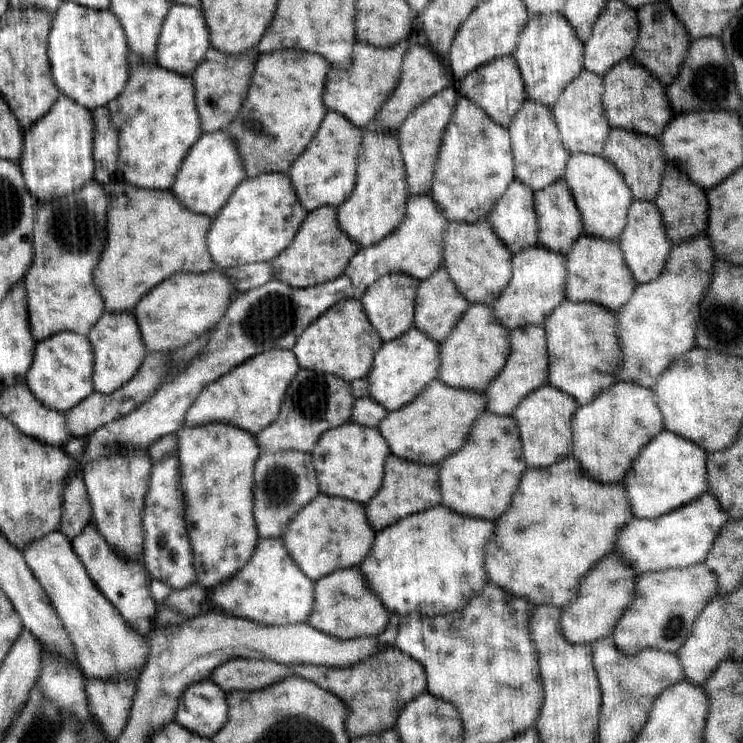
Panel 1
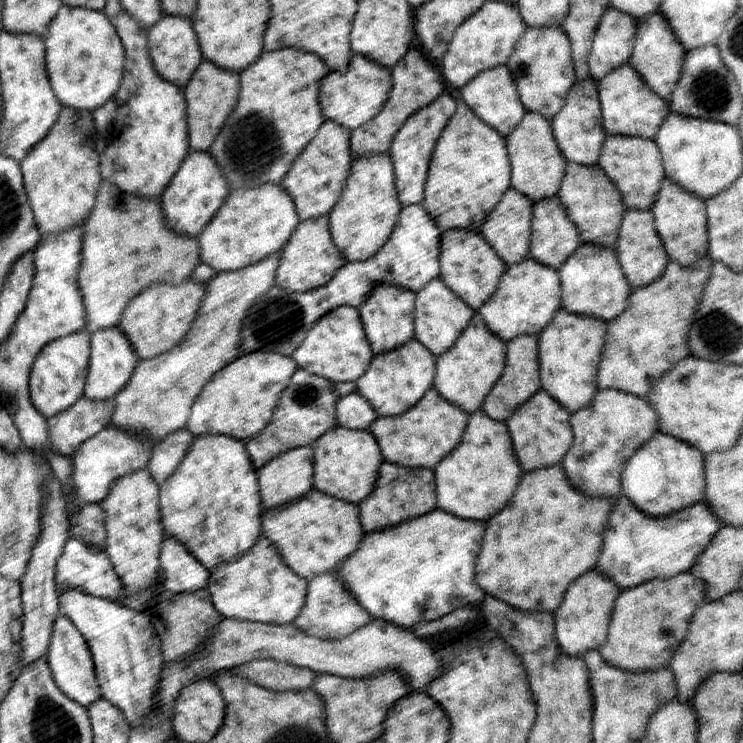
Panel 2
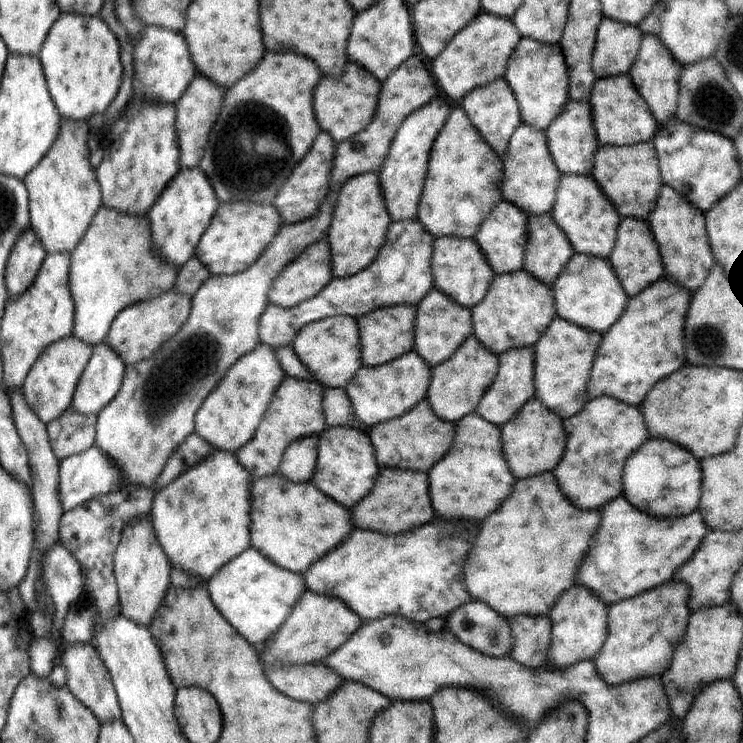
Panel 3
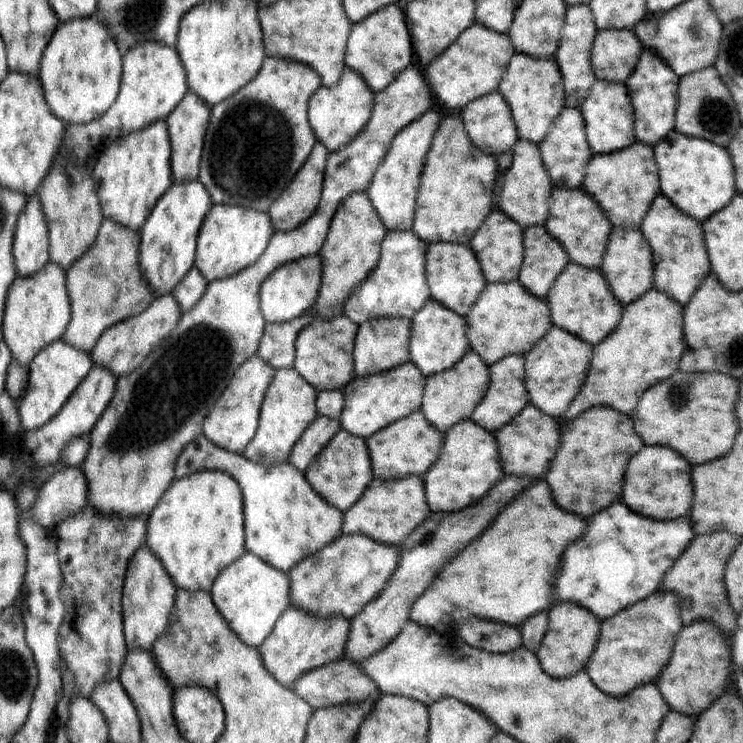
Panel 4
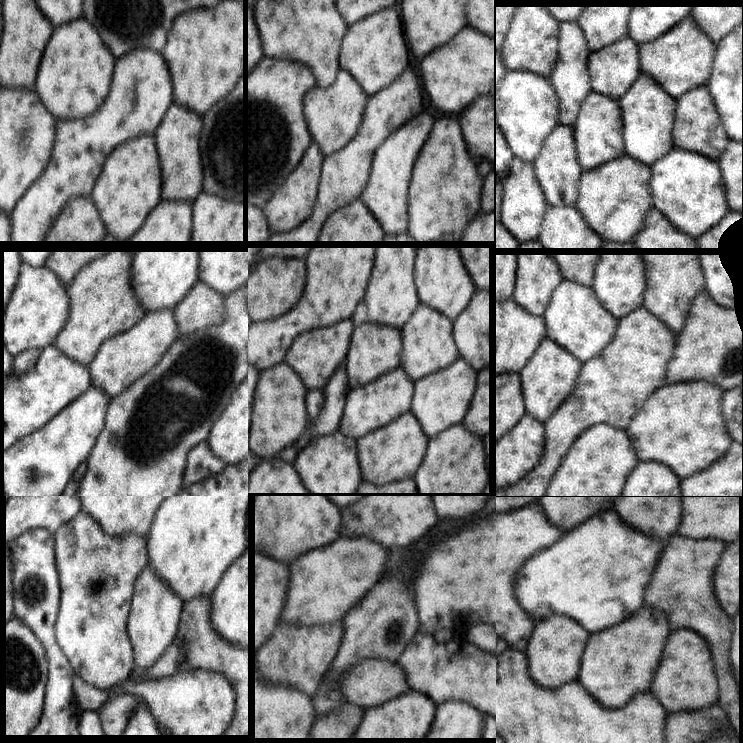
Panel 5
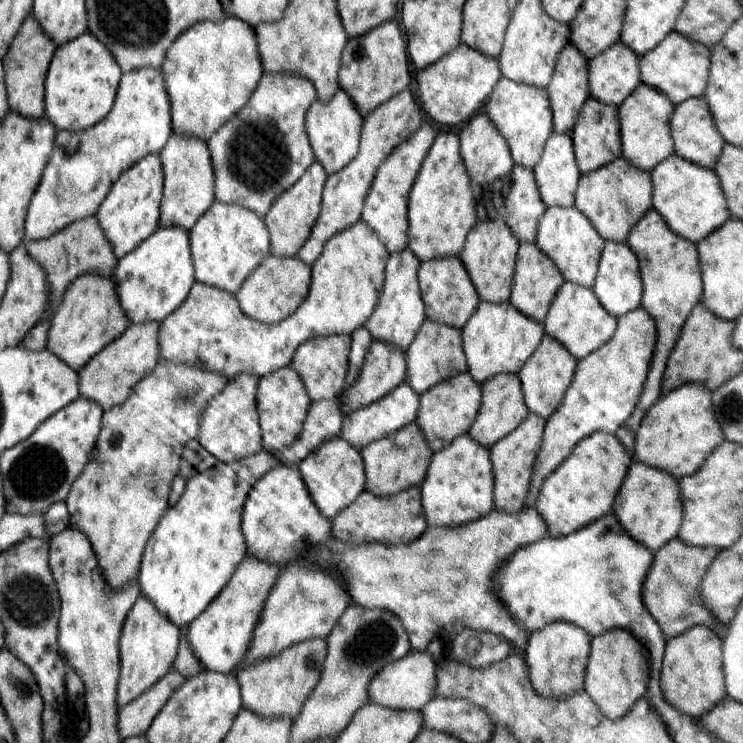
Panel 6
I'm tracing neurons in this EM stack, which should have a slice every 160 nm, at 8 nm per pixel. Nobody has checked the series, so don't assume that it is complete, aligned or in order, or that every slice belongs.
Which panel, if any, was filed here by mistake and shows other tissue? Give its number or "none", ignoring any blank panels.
none

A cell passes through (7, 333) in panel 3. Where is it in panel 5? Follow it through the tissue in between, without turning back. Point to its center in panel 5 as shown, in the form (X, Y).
(39, 313)

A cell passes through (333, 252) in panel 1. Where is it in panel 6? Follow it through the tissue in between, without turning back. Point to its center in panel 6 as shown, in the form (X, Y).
(278, 289)

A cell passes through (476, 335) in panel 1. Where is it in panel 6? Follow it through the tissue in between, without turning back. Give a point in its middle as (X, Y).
(448, 411)

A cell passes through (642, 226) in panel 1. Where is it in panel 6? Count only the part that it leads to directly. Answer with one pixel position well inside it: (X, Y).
(619, 285)

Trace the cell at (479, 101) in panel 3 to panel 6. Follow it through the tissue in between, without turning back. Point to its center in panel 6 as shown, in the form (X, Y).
(487, 153)

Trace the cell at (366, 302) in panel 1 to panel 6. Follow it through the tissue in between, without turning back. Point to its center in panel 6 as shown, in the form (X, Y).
(386, 366)

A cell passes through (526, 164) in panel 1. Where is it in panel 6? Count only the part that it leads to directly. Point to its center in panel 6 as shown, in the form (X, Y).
(524, 208)

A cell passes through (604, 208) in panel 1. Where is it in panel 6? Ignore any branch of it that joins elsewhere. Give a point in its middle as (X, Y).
(567, 237)

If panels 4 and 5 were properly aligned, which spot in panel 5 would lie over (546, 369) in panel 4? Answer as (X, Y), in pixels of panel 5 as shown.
(545, 376)

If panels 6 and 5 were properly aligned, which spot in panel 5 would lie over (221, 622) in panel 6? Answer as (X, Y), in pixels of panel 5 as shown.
(226, 614)

